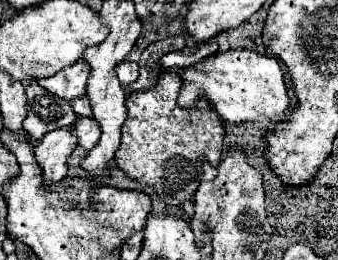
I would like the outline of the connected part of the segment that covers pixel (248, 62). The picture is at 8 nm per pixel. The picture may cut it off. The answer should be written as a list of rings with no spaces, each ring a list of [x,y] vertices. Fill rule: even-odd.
[[[230,49],[226,53],[216,53],[206,61],[184,69],[182,77],[184,85],[180,89],[178,105],[190,107],[204,93],[226,123],[252,123],[260,117],[280,119],[290,109],[290,97],[280,63],[254,51]]]

